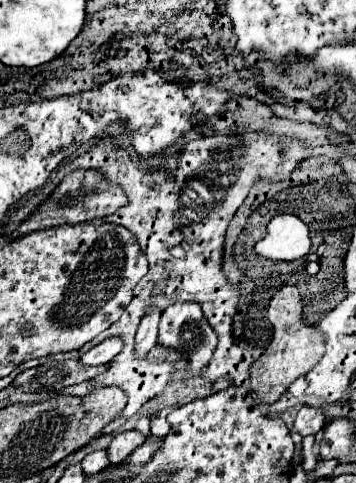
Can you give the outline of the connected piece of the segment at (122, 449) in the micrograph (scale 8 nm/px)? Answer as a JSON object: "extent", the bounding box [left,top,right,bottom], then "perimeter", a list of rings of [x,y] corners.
{"extent":[107,429,145,463],"perimeter":[[[135,429],[119,433],[117,437],[113,437],[109,449],[107,449],[107,457],[111,463],[121,463],[127,455],[131,455],[141,443],[145,441],[145,437],[141,433],[137,433]]]}

